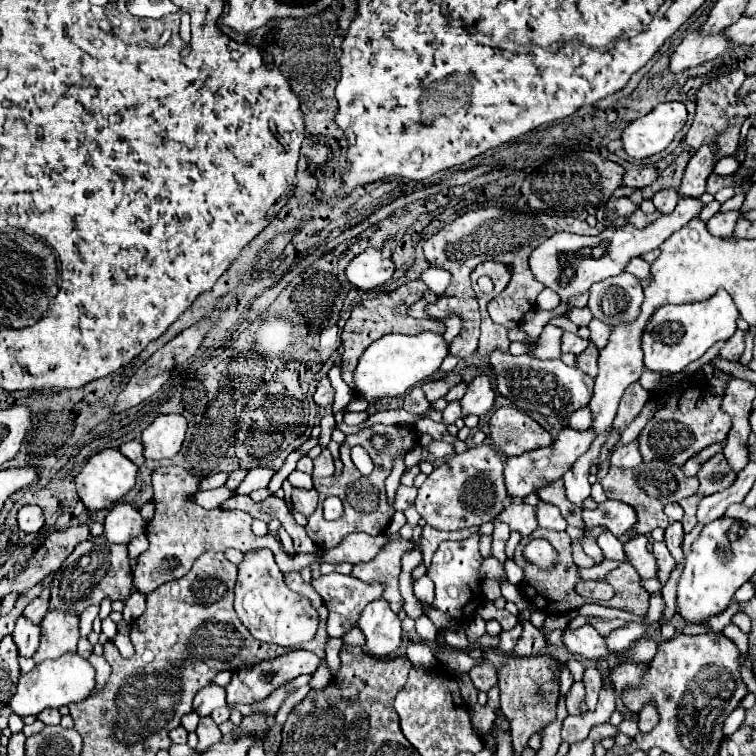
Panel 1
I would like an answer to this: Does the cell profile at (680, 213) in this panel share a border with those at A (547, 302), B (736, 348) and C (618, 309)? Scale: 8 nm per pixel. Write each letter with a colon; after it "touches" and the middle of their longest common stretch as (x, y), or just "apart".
A: touches (555, 292)
B: apart
C: touches (605, 278)

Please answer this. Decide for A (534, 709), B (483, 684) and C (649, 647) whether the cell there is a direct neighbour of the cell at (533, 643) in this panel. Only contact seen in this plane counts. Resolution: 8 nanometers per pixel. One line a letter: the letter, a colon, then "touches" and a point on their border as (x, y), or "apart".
A: touches (526, 656)
B: apart
C: apart

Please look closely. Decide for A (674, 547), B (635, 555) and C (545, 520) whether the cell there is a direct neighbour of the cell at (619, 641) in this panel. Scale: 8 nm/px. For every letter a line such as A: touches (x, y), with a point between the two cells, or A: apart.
A: apart
B: apart
C: apart

